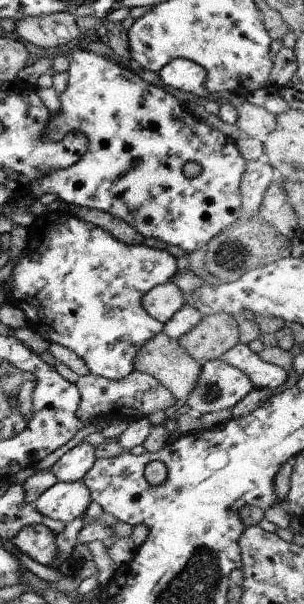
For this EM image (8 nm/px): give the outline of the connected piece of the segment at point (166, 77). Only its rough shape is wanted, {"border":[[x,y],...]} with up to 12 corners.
{"border":[[172,59],[157,71],[164,85],[204,97],[218,105],[203,87],[204,69],[186,59]]}

